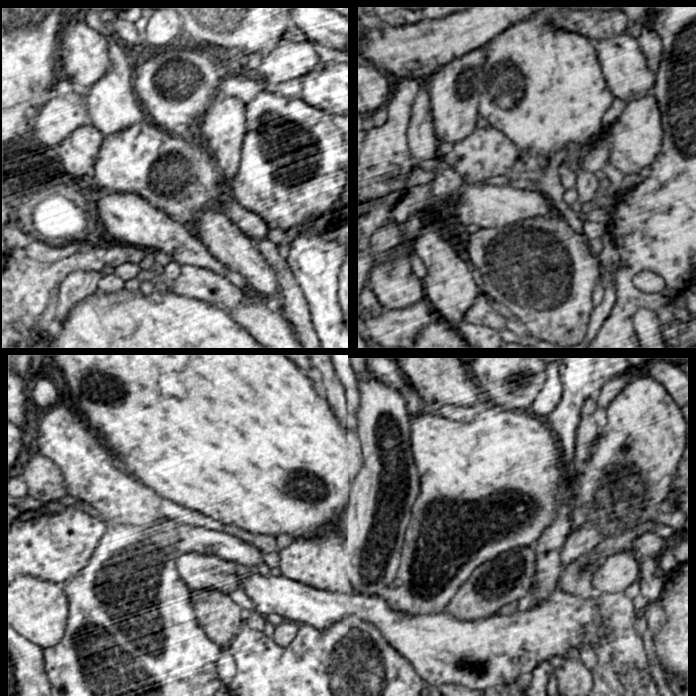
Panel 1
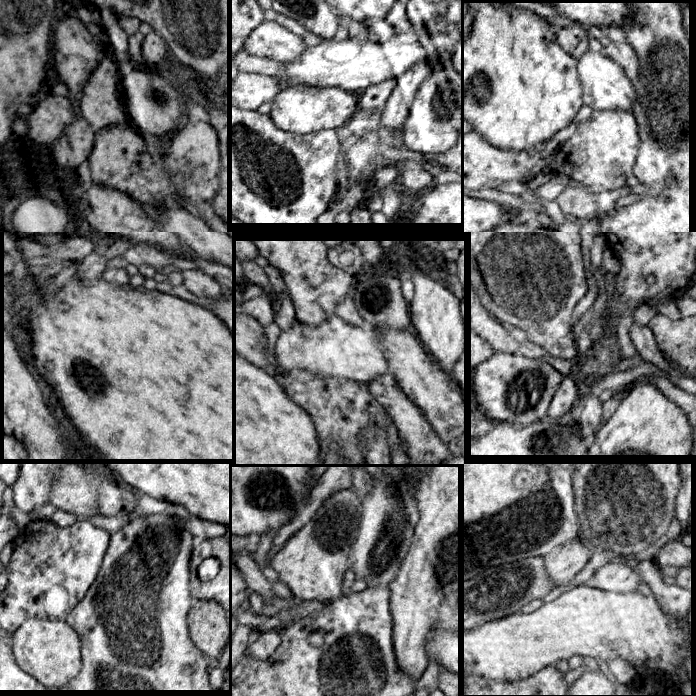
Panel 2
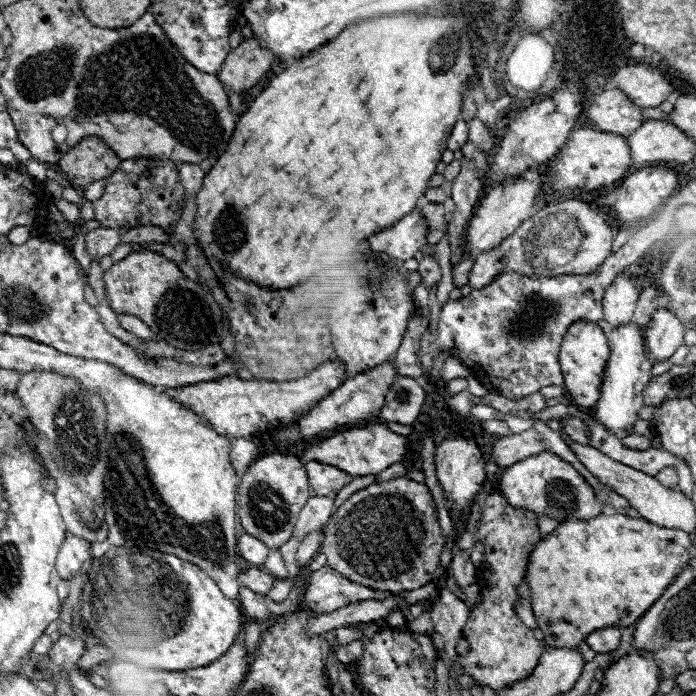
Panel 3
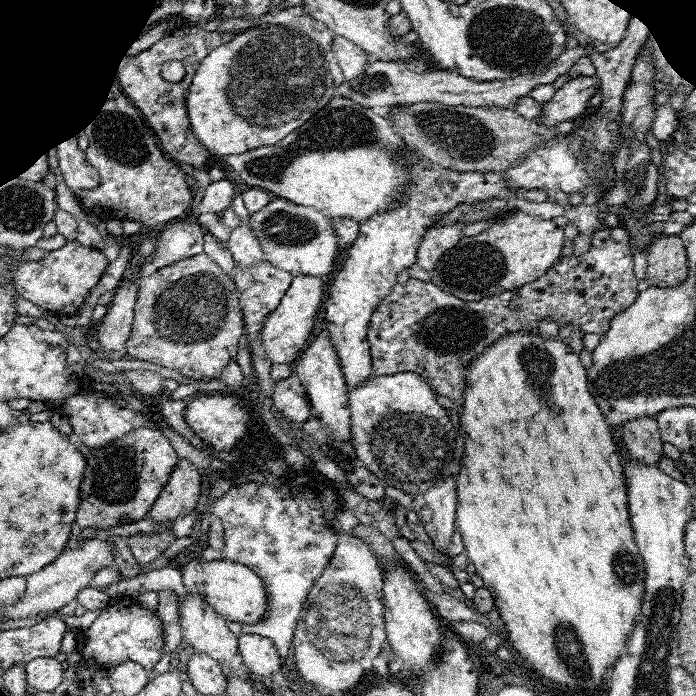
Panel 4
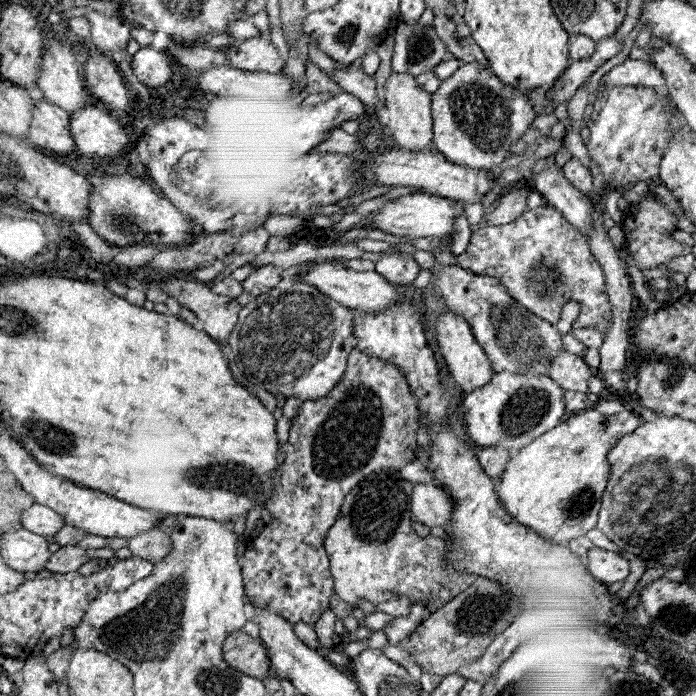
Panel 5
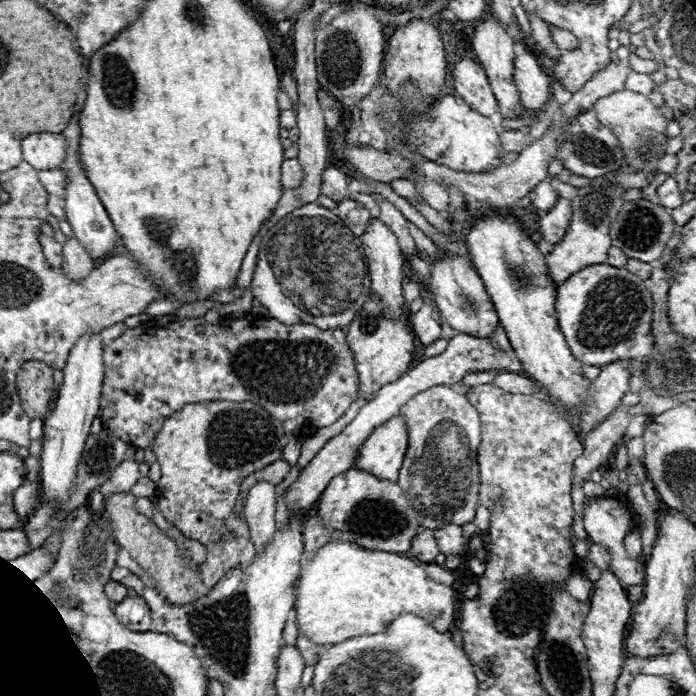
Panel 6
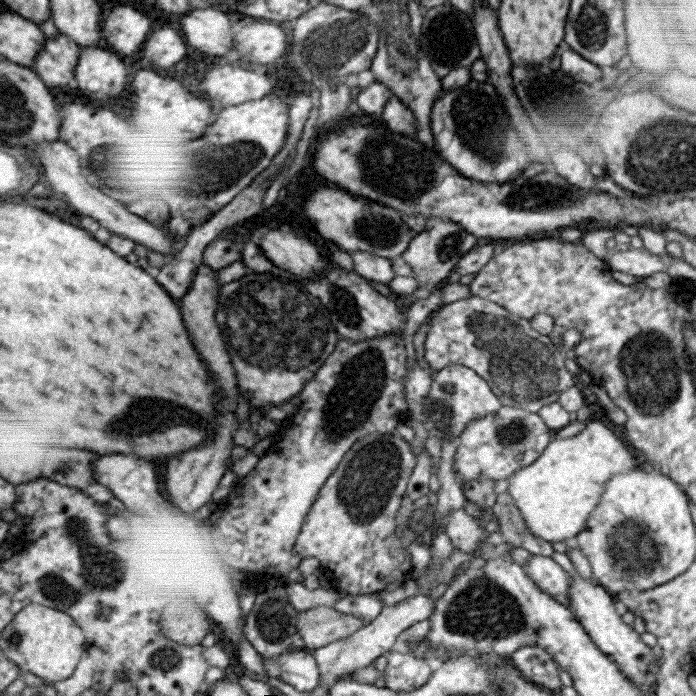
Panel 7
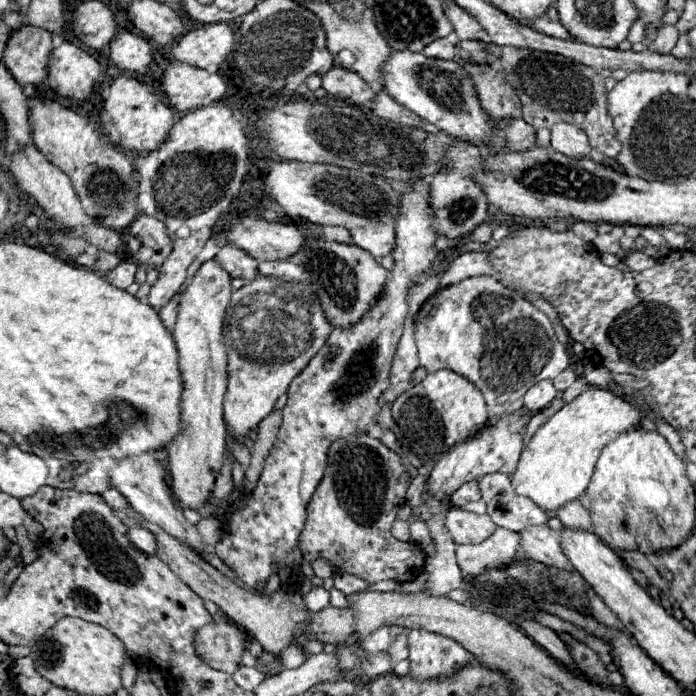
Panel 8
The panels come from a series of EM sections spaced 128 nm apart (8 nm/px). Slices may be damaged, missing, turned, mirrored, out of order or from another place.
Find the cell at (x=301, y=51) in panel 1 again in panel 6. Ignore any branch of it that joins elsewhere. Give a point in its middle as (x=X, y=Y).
(x=470, y=84)

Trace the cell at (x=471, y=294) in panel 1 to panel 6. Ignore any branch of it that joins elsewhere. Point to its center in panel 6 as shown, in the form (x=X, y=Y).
(x=382, y=454)

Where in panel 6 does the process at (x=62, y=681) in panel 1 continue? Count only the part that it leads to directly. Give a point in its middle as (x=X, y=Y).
(x=13, y=303)

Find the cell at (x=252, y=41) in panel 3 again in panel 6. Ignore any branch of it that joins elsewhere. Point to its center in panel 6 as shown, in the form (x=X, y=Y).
(x=77, y=265)

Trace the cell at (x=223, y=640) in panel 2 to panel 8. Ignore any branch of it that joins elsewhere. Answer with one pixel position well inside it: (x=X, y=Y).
(x=220, y=648)

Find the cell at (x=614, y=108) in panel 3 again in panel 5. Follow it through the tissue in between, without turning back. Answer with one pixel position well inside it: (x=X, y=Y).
(x=50, y=131)

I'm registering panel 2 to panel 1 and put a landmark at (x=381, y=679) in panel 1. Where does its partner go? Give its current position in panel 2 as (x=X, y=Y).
(x=384, y=684)

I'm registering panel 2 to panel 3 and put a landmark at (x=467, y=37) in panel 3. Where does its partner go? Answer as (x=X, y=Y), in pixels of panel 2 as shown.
(x=23, y=273)

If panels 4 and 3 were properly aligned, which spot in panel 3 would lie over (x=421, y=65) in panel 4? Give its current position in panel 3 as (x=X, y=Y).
(x=38, y=483)

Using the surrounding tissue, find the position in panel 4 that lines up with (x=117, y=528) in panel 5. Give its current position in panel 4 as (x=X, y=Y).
(x=646, y=464)

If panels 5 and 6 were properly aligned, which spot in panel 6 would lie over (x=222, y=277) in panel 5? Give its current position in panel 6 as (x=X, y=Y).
(x=337, y=179)

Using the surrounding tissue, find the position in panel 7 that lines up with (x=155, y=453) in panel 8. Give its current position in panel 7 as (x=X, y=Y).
(x=163, y=449)

